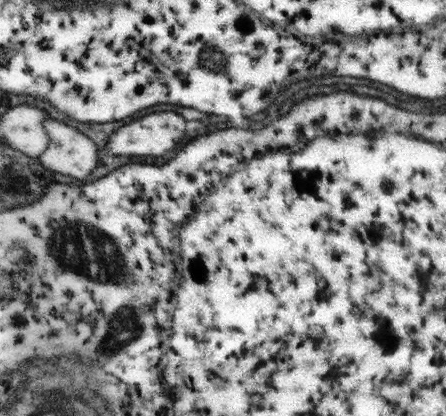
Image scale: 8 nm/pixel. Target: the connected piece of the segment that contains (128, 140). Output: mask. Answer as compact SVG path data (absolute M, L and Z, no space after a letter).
M160 112L160 114L150 114L144 116L128 126L118 128L110 140L108 140L108 150L116 156L162 156L164 152L172 150L186 131L186 122L182 116L174 112Z

